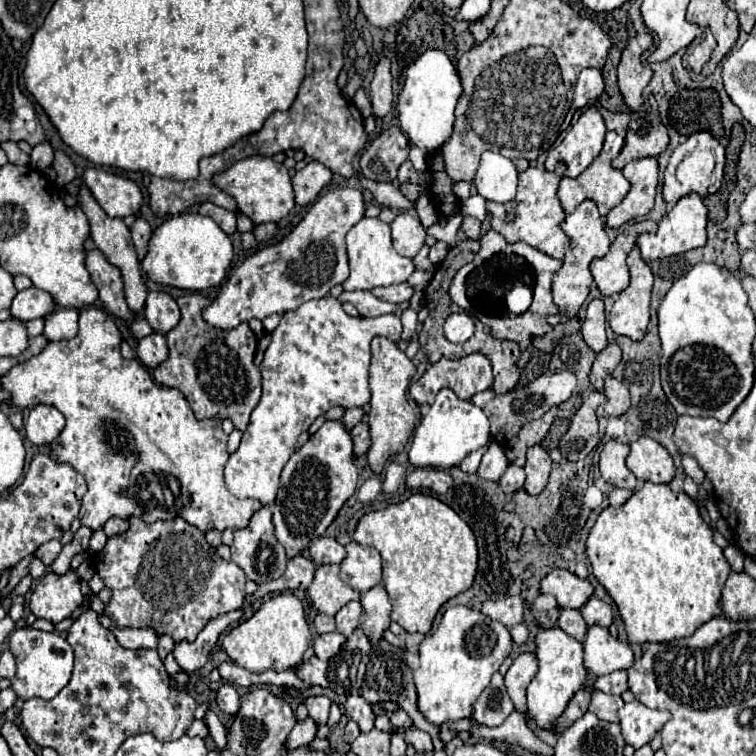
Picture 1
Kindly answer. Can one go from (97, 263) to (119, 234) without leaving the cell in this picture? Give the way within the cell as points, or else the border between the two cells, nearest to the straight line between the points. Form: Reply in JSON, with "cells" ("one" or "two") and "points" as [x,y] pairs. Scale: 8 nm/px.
{"cells":"two","points":[[97,247],[106,255],[110,264],[120,269],[124,281],[126,302],[138,316]]}

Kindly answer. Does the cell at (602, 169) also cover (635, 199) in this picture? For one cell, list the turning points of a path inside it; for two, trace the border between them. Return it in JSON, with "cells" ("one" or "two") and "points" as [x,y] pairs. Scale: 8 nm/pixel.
{"cells":"two","points":[[605,219],[609,211],[624,200],[631,188],[630,181],[621,170]]}

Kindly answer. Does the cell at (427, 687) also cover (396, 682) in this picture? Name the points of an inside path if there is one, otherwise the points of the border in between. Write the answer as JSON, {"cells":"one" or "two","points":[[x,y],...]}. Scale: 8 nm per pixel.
{"cells":"two","points":[[413,671],[414,684],[417,690],[417,707],[428,722],[440,727]]}

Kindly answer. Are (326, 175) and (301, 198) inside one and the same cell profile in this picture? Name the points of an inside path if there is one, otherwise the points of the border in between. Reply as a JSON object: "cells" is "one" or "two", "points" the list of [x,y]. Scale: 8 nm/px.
{"cells":"one","points":[[303,197]]}

